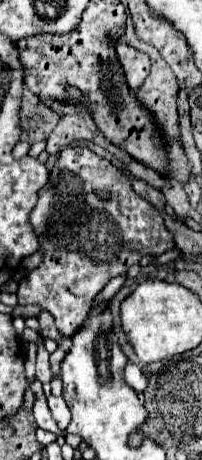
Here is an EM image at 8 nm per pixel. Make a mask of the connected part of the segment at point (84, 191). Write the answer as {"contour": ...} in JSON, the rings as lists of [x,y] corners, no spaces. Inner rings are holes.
{"contour":[[[65,147],[59,153],[49,177],[51,179],[45,183],[45,187],[41,187],[37,205],[29,215],[33,231],[39,239],[39,253],[43,255],[43,261],[19,283],[17,297],[19,305],[39,303],[41,309],[49,311],[55,317],[57,329],[67,339],[73,337],[87,321],[93,297],[107,285],[109,279],[125,275],[131,265],[139,263],[143,259],[143,249],[145,255],[161,255],[173,249],[175,243],[163,225],[161,213],[133,191],[131,181],[121,169],[91,149]]]}

